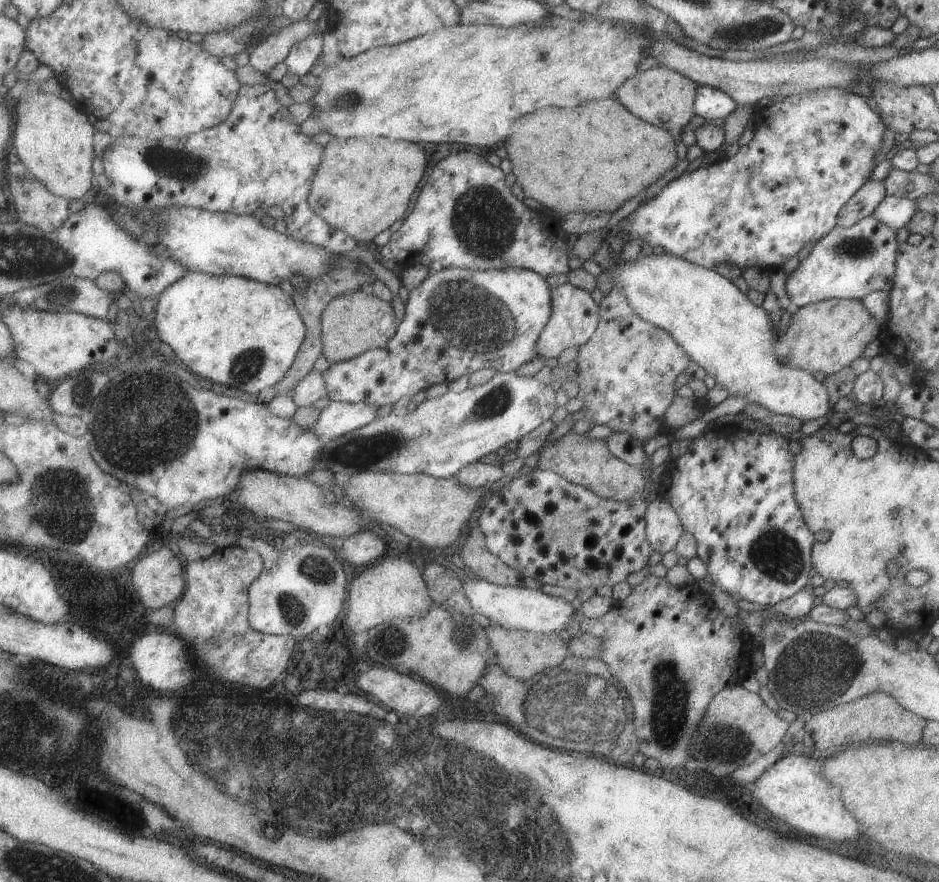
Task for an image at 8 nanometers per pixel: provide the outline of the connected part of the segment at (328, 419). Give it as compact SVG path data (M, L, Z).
M331 401L321 411L313 428L323 439L345 436L377 419L377 410L377 406L365 402Z

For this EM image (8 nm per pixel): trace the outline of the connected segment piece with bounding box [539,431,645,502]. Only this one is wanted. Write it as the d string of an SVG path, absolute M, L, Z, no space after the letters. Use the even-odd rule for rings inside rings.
M569 432L559 440L551 440L543 450L543 458L539 462L539 468L544 471L553 471L565 477L567 480L581 484L585 488L591 489L597 496L607 498L607 500L617 500L617 502L627 502L633 500L635 496L643 494L645 482L639 467L627 466L626 462L615 458L609 450L605 439L590 437L588 432L581 434Z

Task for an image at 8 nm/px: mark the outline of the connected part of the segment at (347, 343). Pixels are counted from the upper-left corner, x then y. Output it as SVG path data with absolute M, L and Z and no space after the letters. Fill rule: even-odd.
M371 289L348 292L330 302L321 319L321 342L326 361L339 363L353 359L369 349L383 347L396 335L400 327L395 307L375 296Z

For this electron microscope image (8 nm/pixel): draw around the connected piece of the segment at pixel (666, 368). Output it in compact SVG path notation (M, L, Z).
M612 286L611 290L603 295L598 304L598 314L599 322L595 332L579 347L576 357L579 372L572 377L579 386L578 398L583 401L582 408L585 408L585 417L589 424L603 424L612 432L629 433L644 444L664 430L662 421L665 411L676 395L673 382L691 360L668 332L637 316L625 300L625 292L621 292L621 288L617 286Z

